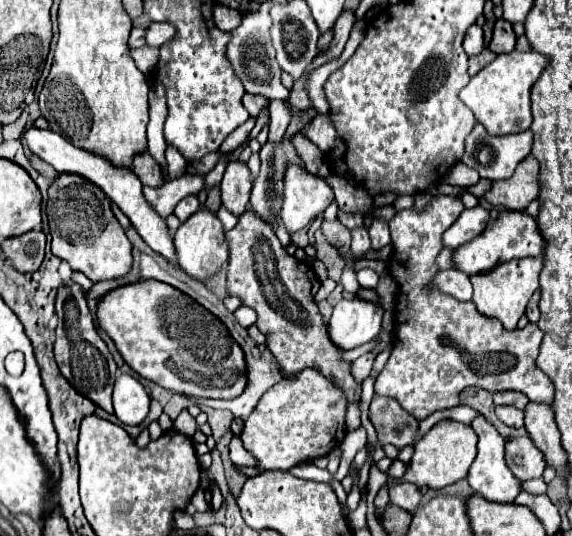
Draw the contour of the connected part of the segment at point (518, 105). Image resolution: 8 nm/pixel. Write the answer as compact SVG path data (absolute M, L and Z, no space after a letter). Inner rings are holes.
M509 52L499 54L491 64L487 64L471 82L461 90L459 98L471 108L477 122L487 128L491 136L505 136L523 132L531 126L531 88L545 70L549 58L543 58L539 52Z

